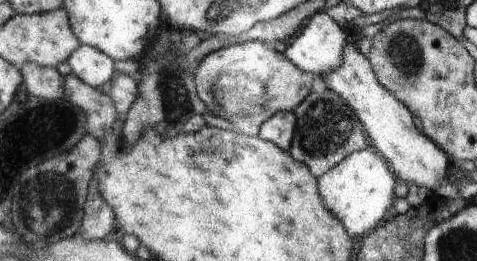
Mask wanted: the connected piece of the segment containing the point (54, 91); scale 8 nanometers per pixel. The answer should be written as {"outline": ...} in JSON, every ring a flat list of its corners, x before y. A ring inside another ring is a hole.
{"outline":[[23,63,19,67,23,83,31,95,43,99,65,98,63,76,55,67,45,67,36,63]]}

